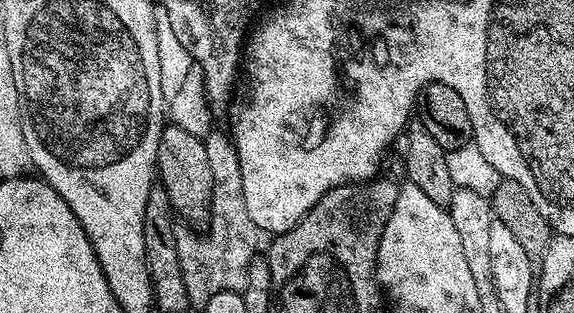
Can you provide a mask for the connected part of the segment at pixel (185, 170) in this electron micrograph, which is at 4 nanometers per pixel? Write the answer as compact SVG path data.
M169 122L161 130L161 137L155 143L155 151L159 184L165 189L174 213L180 219L182 216L185 219L182 221L185 222L193 222L189 220L208 221L209 207L213 201L213 179L211 178L211 166L207 163L204 139L195 134L187 134L187 130Z

